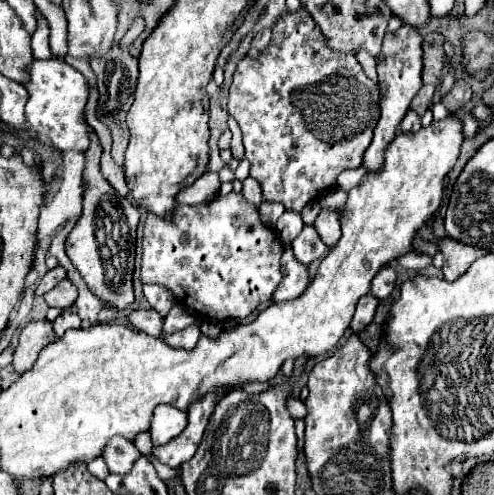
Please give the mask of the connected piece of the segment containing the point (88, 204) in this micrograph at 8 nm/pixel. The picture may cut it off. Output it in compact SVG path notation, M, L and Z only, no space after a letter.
M97 134L85 152L85 172L83 172L83 212L75 228L69 232L65 242L65 252L73 266L79 270L81 278L87 282L89 290L101 298L107 306L117 310L127 310L135 302L133 294L133 270L135 270L135 242L139 210L103 178L99 170L101 144Z

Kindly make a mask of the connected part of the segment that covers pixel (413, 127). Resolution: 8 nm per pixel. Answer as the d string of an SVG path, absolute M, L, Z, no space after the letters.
M409 110L409 112L405 114L403 122L401 122L401 130L403 130L403 132L417 132L419 128L421 128L419 116L417 116L413 110Z

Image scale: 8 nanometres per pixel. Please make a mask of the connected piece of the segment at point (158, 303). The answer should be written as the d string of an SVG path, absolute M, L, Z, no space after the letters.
M145 284L143 286L143 292L145 292L145 298L149 300L151 308L155 308L161 316L165 316L173 304L175 304L175 298L169 290L165 290L165 286L157 286L157 284Z

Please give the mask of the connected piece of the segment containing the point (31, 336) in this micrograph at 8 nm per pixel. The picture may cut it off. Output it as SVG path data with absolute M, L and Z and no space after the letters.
M31 320L23 328L17 350L15 350L15 358L13 358L15 370L19 374L31 370L39 352L55 340L57 340L57 336L53 334L53 328L51 328L49 320Z

